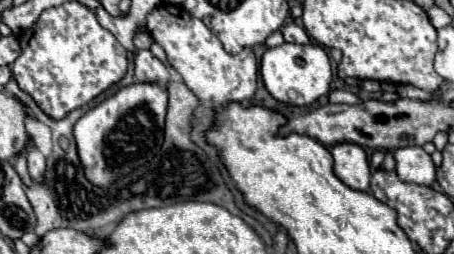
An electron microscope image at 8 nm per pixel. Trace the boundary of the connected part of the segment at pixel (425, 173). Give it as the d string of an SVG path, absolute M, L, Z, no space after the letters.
M422 147L392 149L392 155L396 159L396 173L400 181L418 185L432 185L436 181L434 163Z

